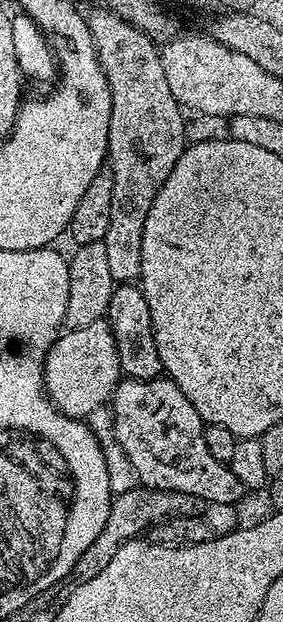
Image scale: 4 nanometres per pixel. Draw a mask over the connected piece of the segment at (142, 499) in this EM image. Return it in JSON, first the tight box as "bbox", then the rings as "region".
{"bbox":[69,487,207,585],"region":[[[136,487],[116,493],[112,496],[109,507],[109,519],[105,519],[105,527],[101,527],[101,535],[89,543],[89,548],[81,559],[72,567],[69,574],[70,580],[75,585],[89,583],[97,571],[103,570],[108,565],[109,559],[117,555],[117,551],[125,543],[129,543],[140,535],[146,534],[159,521],[165,519],[193,519],[202,517],[207,510],[207,502],[202,501],[197,495],[185,495],[185,491],[161,491],[160,489],[148,489],[146,487]]]}

